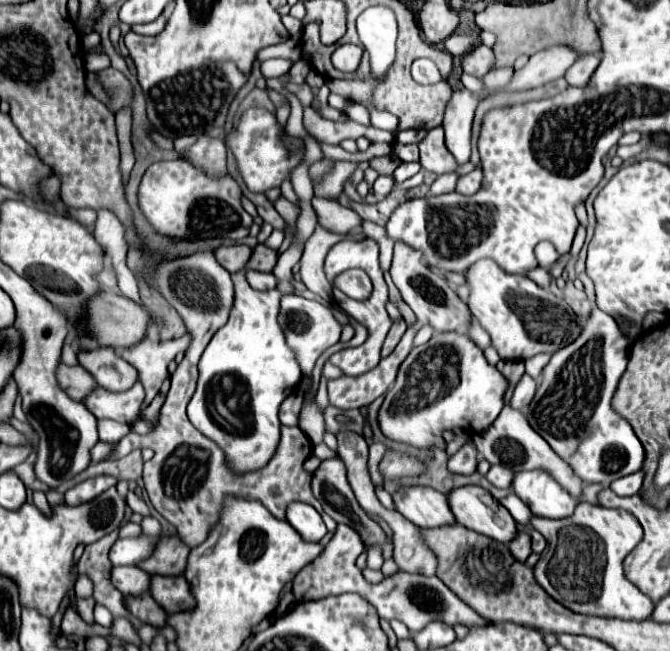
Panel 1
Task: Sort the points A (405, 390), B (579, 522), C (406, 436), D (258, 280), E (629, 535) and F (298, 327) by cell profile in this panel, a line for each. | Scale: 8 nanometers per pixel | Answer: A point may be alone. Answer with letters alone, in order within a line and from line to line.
A C
B E
D
F

